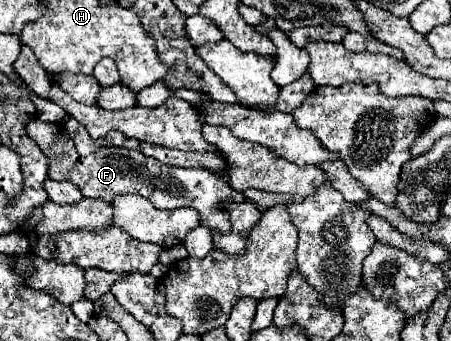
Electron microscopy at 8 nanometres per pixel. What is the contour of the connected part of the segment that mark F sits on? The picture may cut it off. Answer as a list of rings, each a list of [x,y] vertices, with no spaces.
[[[32,120],[28,126],[28,136],[40,146],[44,156],[50,162],[48,176],[52,180],[70,180],[74,182],[84,196],[88,198],[100,198],[108,204],[122,194],[140,194],[148,198],[154,208],[180,208],[190,206],[200,212],[202,226],[206,226],[212,232],[228,232],[230,228],[230,216],[226,210],[222,210],[222,204],[226,202],[244,202],[246,198],[232,190],[222,178],[208,172],[206,168],[176,168],[160,164],[154,158],[144,156],[138,150],[128,148],[110,148],[98,150],[90,156],[80,156],[72,144],[72,138],[68,132],[64,132],[64,124],[50,124],[42,120]]]

